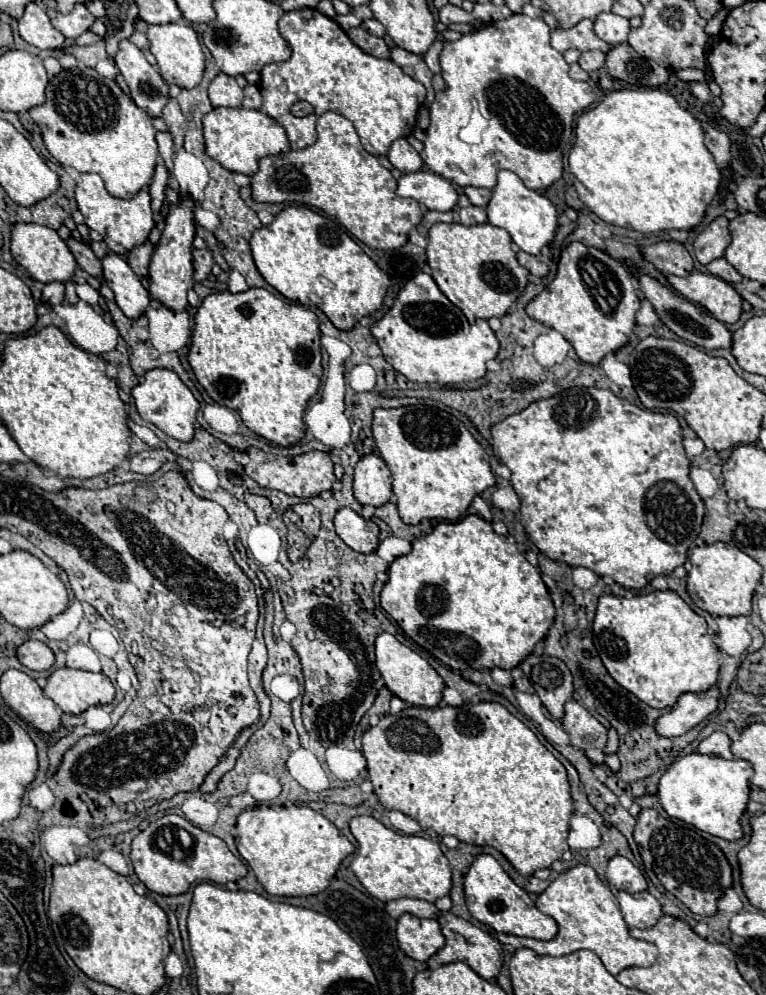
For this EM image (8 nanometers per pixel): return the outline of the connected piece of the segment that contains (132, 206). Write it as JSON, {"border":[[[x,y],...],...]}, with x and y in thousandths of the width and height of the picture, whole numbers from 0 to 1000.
{"border":[[[107,175],[107,181],[99,185],[99,203],[104,213],[110,215],[110,221],[115,225],[115,229],[125,231],[138,247],[151,253],[151,255],[167,255],[178,245],[188,245],[198,233],[198,229],[204,227],[201,223],[201,215],[196,209],[196,195],[183,191],[175,199],[170,201],[157,201],[149,199],[146,195],[141,195],[141,191],[136,189],[136,183],[128,175]]]}

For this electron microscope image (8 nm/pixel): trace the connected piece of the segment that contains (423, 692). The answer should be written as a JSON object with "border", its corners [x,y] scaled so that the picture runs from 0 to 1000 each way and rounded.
{"border":[[[496,637],[491,641],[491,671],[496,673],[504,691],[522,704],[554,712],[567,712],[574,708],[580,683],[548,657],[522,647],[512,637]]]}

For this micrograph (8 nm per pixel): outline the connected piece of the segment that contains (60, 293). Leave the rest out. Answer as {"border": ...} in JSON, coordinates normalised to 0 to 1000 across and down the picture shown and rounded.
{"border":[[[63,283],[55,291],[55,302],[65,308],[78,306],[84,302],[84,285],[81,283]]]}

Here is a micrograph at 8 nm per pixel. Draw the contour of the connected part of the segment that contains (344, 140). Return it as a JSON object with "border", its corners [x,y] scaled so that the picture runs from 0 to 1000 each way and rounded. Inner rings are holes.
{"border":[[[423,113],[413,121],[413,133],[415,141],[402,149],[337,161],[337,173],[326,179],[329,199],[334,203],[384,203],[418,209],[483,249],[514,251],[527,247],[533,233],[551,221],[548,205],[517,197],[514,177],[475,151],[454,119],[441,113]]]}

